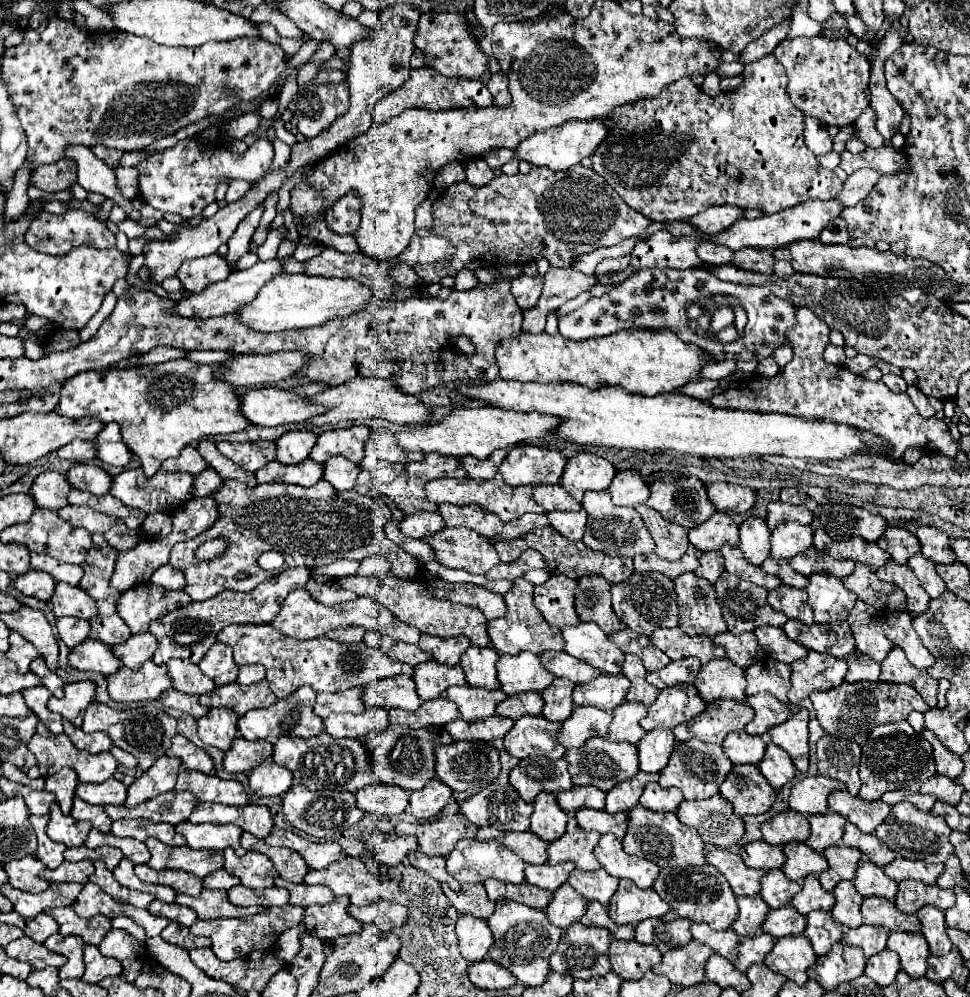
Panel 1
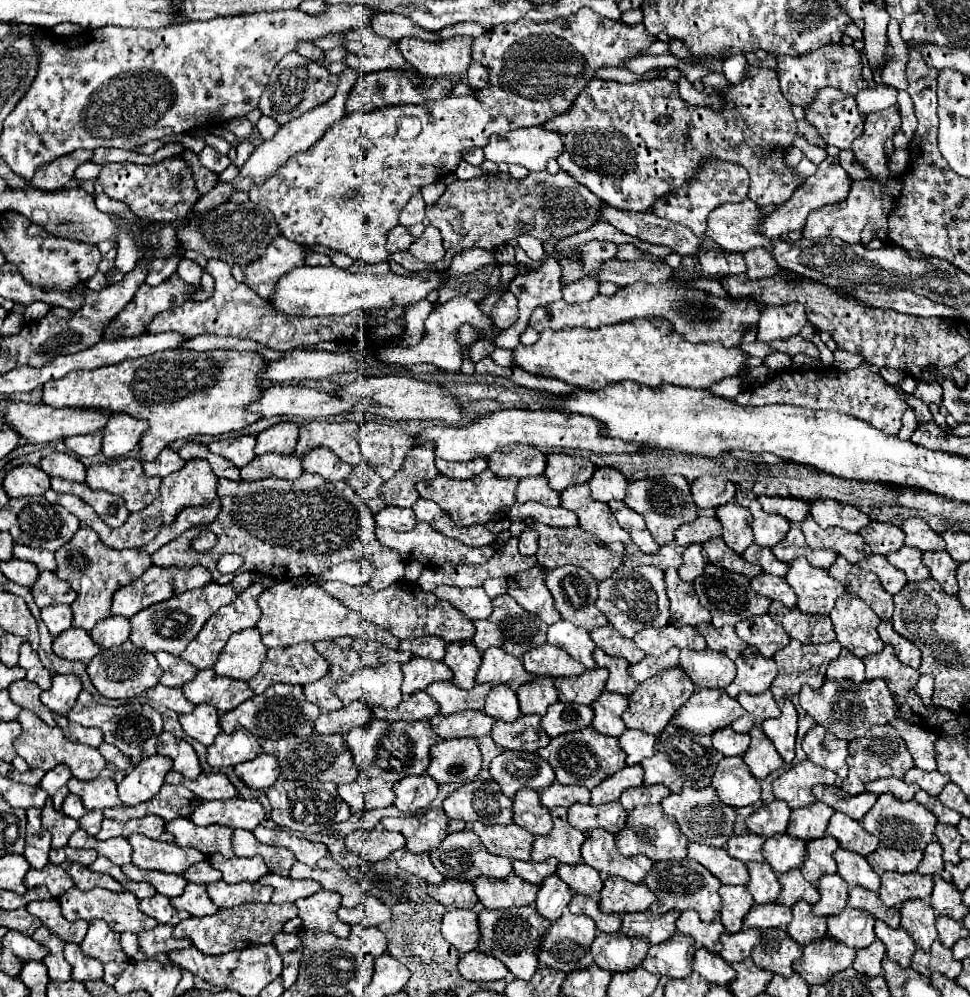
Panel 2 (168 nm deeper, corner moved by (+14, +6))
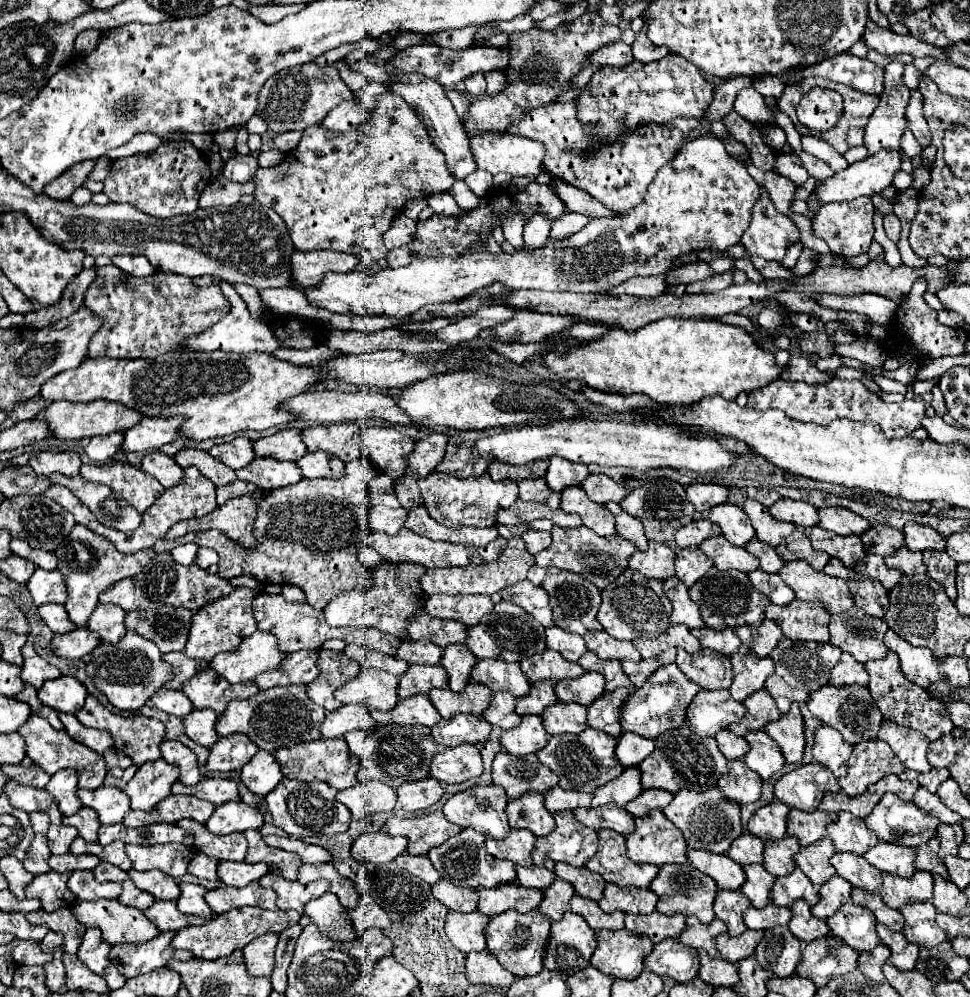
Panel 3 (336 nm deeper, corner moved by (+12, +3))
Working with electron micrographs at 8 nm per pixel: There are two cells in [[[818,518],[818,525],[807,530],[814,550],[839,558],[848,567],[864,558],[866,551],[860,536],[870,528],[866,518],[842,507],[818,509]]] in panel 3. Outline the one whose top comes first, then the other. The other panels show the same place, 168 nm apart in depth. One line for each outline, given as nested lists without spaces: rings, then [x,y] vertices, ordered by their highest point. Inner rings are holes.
[[[825,507],[818,509],[818,526],[841,536],[861,536],[870,528],[868,520],[847,508]]]
[[[818,525],[807,530],[807,535],[814,550],[823,551],[829,554],[829,557],[839,558],[844,566],[854,567],[866,555],[860,536],[841,536]]]

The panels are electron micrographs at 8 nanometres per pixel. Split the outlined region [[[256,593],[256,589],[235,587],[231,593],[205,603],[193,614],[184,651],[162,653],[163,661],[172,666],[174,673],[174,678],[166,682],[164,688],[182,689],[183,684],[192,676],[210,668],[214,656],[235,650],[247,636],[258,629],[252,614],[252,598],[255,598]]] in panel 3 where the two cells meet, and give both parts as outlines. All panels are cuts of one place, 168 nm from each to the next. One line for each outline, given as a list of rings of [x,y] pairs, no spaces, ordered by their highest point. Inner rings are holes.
[[[235,587],[231,593],[201,606],[191,618],[191,626],[184,648],[185,654],[189,658],[211,662],[217,654],[235,650],[247,636],[258,629],[252,614],[252,598],[255,598],[256,593],[256,589]]]
[[[185,651],[162,653],[163,661],[172,666],[174,678],[166,682],[164,688],[182,689],[183,684],[195,674],[200,674],[210,668],[210,662],[197,658],[189,658]]]

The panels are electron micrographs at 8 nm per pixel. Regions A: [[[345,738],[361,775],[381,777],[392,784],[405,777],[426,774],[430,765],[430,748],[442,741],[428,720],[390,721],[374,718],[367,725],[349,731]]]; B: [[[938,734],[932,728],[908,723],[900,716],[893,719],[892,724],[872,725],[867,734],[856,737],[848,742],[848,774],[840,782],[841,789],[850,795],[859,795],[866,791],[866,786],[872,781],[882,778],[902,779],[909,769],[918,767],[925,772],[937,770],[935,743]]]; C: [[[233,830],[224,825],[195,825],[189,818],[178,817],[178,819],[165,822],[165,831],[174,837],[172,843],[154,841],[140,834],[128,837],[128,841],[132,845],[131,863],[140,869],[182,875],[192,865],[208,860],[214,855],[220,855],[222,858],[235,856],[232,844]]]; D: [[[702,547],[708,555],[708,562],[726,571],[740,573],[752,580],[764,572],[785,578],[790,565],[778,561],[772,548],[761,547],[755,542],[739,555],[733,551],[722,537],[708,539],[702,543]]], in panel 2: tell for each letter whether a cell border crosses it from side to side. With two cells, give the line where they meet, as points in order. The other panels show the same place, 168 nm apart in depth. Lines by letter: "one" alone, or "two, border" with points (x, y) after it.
A: one
B: two, border (891, 724), (899, 731), (916, 765)
C: two, border (173, 843), (181, 847), (191, 846), (197, 848), (208, 857)
D: two, border (741, 556), (748, 562), (759, 565), (763, 572)

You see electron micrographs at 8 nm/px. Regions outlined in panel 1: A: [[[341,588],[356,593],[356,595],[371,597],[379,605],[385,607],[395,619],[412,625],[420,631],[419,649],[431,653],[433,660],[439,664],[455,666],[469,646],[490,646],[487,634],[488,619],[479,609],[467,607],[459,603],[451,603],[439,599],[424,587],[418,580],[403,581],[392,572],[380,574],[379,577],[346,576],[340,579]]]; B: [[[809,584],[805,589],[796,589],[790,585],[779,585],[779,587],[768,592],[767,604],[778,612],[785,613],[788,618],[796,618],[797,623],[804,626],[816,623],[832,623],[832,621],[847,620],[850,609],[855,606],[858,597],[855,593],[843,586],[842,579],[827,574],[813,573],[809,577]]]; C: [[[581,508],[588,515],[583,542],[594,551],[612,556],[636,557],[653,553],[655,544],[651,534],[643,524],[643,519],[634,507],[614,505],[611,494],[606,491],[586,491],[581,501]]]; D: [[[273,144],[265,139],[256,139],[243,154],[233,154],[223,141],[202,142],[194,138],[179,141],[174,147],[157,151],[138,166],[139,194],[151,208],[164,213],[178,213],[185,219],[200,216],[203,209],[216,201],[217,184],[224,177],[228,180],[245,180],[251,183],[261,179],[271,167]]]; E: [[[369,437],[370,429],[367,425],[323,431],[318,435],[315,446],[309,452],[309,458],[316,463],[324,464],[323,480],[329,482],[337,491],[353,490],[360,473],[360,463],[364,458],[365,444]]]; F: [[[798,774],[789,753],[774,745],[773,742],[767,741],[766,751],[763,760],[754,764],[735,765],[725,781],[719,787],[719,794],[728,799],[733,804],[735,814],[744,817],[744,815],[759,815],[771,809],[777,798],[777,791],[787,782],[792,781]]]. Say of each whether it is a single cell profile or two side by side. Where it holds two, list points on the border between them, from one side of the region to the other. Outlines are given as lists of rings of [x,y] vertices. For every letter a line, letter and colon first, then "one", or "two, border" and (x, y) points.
A: two, border (421, 635), (423, 633), (444, 637), (462, 635), (472, 643)
B: two, border (805, 589), (808, 605), (814, 621)
C: one
D: one
E: two, border (323, 463), (333, 455), (342, 455), (359, 465)
F: two, border (758, 765), (762, 776), (776, 791)

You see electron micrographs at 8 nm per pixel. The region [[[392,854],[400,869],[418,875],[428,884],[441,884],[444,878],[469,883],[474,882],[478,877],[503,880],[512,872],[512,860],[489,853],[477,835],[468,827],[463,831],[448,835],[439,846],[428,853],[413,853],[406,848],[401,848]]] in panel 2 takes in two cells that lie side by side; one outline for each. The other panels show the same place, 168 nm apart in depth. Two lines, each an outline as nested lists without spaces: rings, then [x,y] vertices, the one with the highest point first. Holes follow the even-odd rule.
[[[468,827],[463,831],[448,835],[439,846],[428,851],[428,855],[431,858],[435,870],[439,871],[446,879],[455,879],[469,883],[474,882],[478,877],[490,877],[503,880],[512,872],[512,860],[508,857],[501,857],[489,853],[477,835],[472,833]]]
[[[406,848],[397,849],[394,851],[393,859],[397,866],[408,873],[418,875],[423,878],[428,884],[441,884],[444,877],[435,870],[431,858],[428,853],[413,853]]]

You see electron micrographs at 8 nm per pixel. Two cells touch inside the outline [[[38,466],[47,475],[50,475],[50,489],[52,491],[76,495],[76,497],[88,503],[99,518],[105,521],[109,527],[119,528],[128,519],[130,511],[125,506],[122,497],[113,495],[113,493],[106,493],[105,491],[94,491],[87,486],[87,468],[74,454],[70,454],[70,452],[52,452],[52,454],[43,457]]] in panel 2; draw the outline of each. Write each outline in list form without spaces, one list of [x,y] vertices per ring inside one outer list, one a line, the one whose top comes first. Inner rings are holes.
[[[52,452],[43,457],[38,466],[50,477],[61,477],[61,479],[76,482],[86,482],[87,479],[86,466],[70,452]]]
[[[50,477],[50,489],[58,493],[76,495],[97,513],[101,520],[109,527],[119,528],[128,519],[128,511],[122,497],[106,493],[105,491],[94,491],[87,486],[87,482],[76,482],[61,479],[61,477]]]

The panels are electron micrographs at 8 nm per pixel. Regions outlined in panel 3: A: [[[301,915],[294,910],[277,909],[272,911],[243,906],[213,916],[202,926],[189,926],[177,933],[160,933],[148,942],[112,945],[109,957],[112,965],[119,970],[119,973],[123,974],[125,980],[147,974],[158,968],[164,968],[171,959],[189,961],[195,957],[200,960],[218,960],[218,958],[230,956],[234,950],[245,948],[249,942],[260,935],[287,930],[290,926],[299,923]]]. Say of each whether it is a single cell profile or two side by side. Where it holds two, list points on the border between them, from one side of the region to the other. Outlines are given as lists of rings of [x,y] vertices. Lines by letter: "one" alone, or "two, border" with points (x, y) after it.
A: two, border (175, 933), (170, 943), (177, 949), (187, 949), (194, 956)

